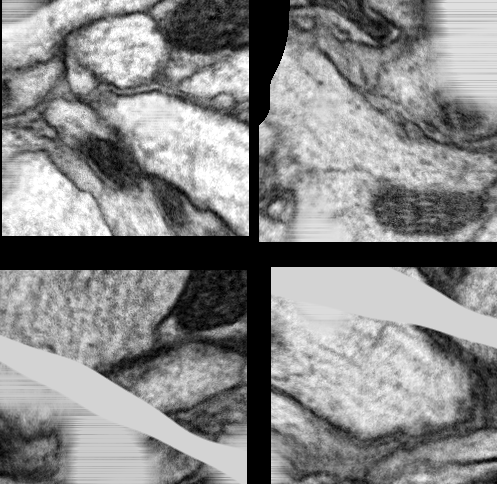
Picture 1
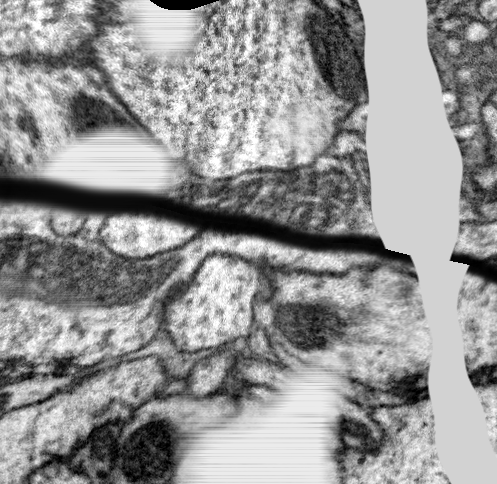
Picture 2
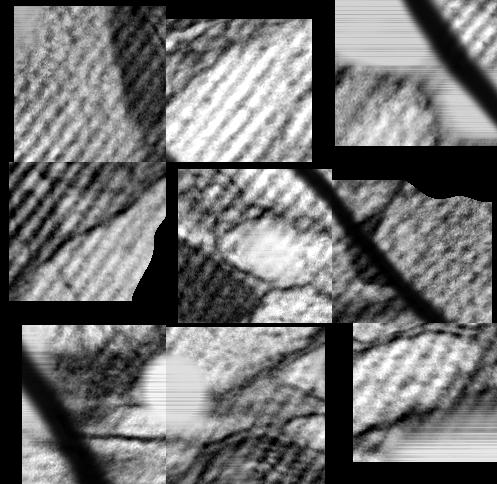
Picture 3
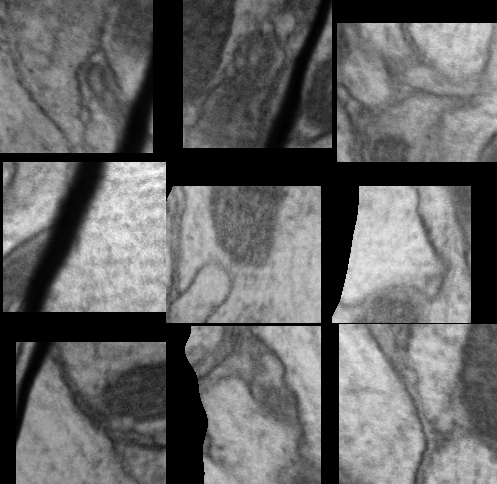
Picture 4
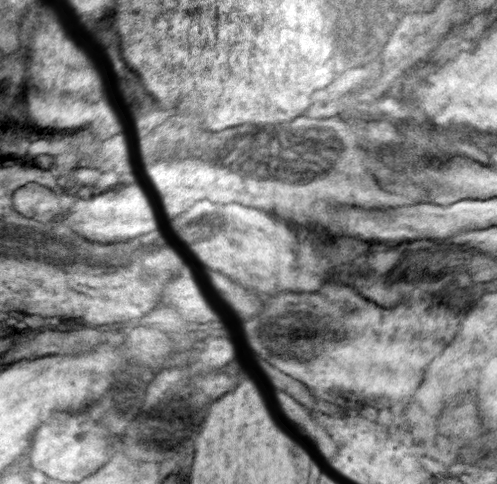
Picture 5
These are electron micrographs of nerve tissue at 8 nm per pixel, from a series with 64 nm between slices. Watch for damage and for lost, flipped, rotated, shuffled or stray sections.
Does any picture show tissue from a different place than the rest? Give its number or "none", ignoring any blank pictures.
none

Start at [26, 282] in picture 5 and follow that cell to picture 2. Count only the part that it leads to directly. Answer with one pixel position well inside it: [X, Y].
[56, 298]

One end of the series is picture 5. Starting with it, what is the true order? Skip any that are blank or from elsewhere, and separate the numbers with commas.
5, 2, 3, 1, 4

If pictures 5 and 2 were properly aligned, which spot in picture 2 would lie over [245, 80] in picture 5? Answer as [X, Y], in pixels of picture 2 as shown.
[253, 123]

